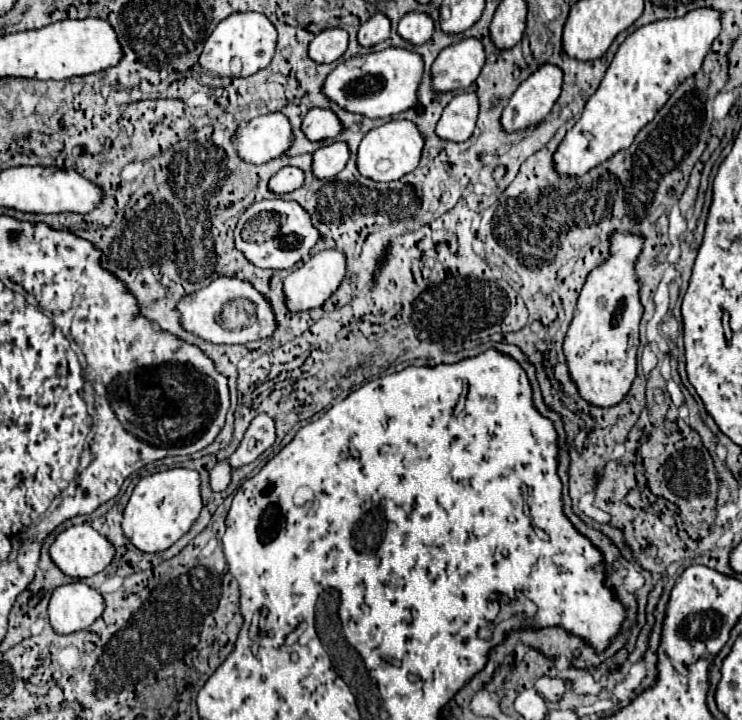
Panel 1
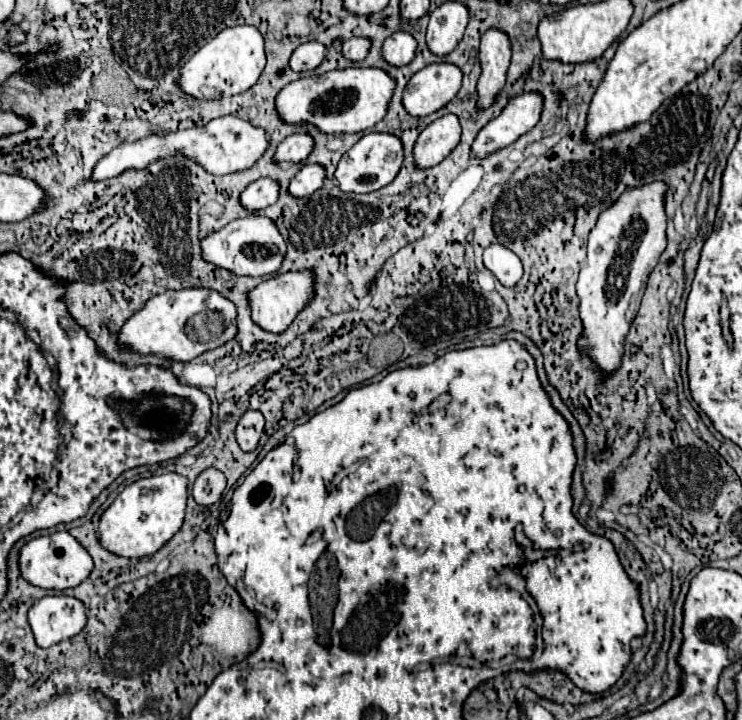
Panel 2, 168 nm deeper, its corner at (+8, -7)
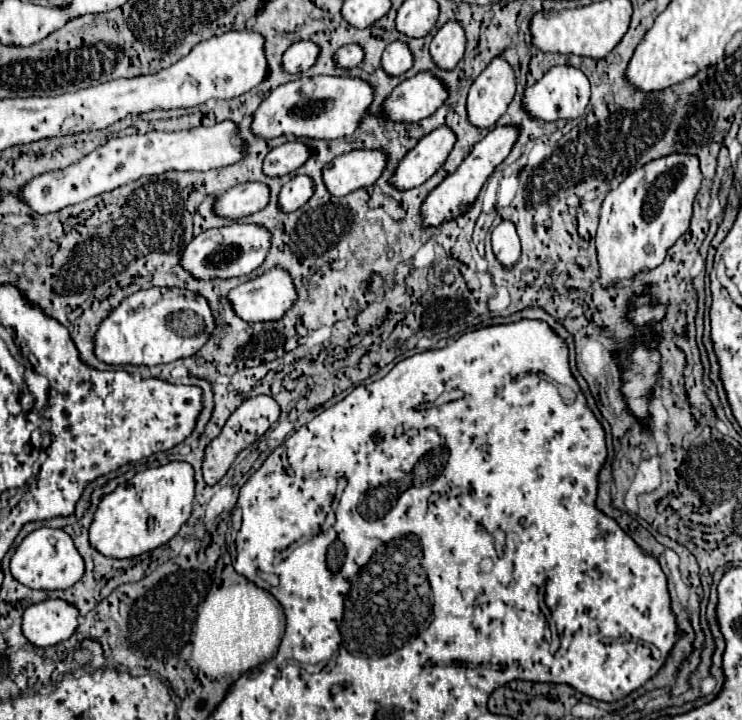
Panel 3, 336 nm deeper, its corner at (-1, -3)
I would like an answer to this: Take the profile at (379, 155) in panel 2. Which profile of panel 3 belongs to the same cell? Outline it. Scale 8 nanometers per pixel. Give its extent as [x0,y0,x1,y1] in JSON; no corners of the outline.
[323,149,389,197]

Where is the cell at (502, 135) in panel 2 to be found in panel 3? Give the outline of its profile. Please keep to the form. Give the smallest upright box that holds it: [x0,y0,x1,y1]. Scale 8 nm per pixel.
[423,125,521,225]

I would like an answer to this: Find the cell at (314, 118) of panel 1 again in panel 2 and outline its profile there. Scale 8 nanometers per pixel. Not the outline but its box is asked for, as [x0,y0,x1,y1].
[274,133,314,163]

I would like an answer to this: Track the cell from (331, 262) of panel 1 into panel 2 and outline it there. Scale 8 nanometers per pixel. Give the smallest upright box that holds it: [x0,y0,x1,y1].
[250,271,314,333]

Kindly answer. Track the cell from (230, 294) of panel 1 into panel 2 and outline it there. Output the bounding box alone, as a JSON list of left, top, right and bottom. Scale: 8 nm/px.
[118,289,236,361]

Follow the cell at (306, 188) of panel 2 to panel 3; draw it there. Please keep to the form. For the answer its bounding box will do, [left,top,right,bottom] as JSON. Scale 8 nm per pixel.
[279,175,315,211]

